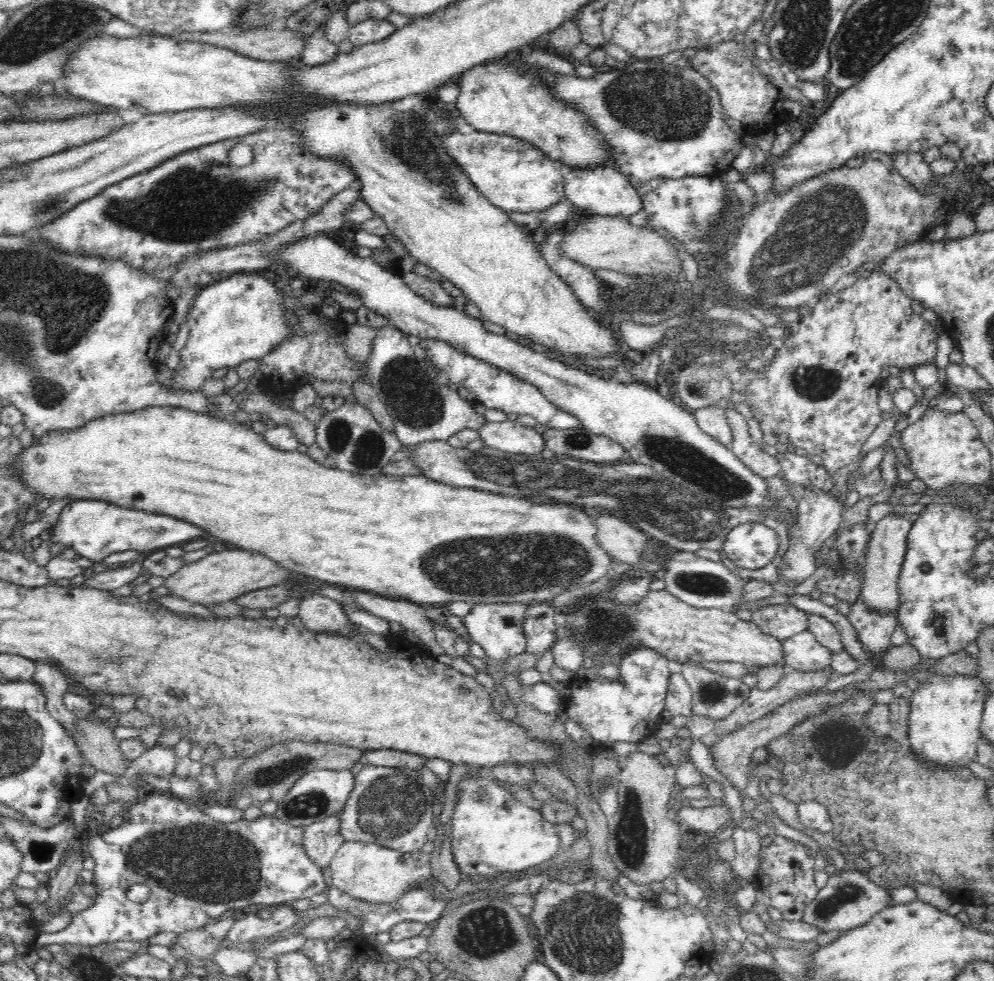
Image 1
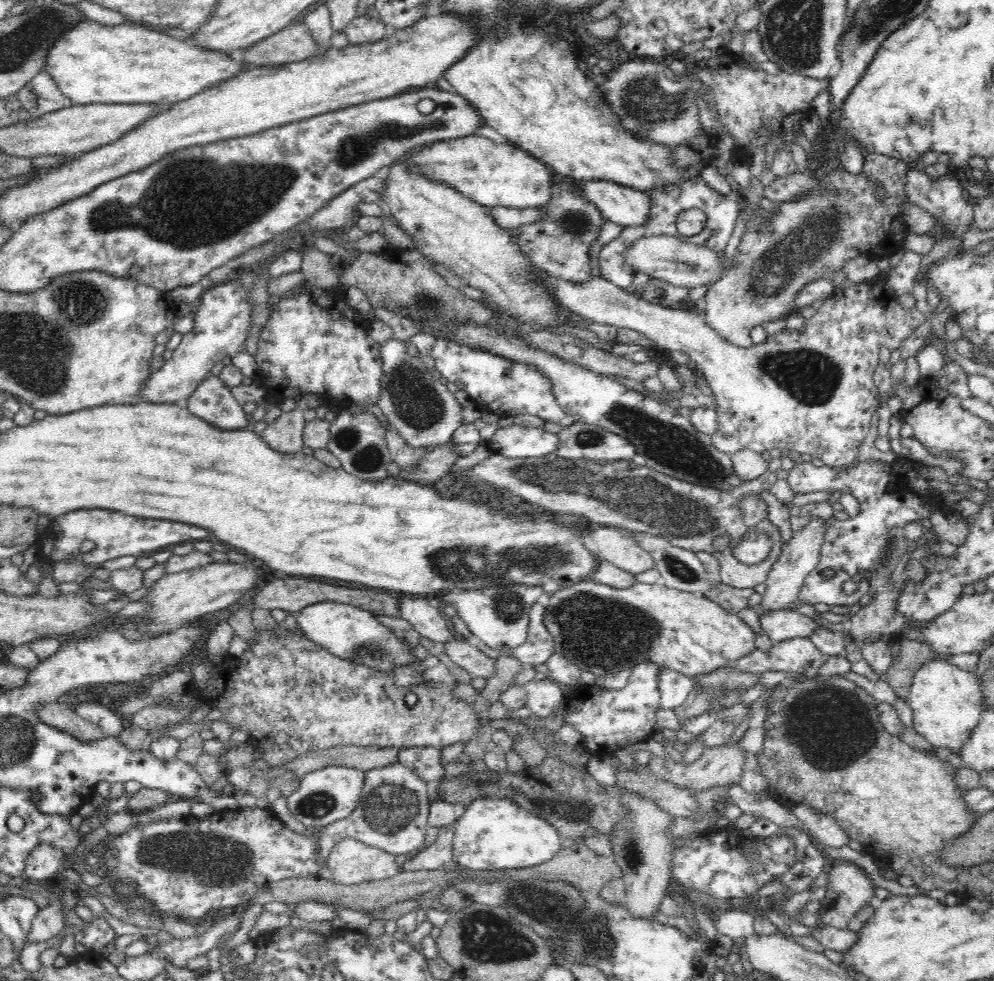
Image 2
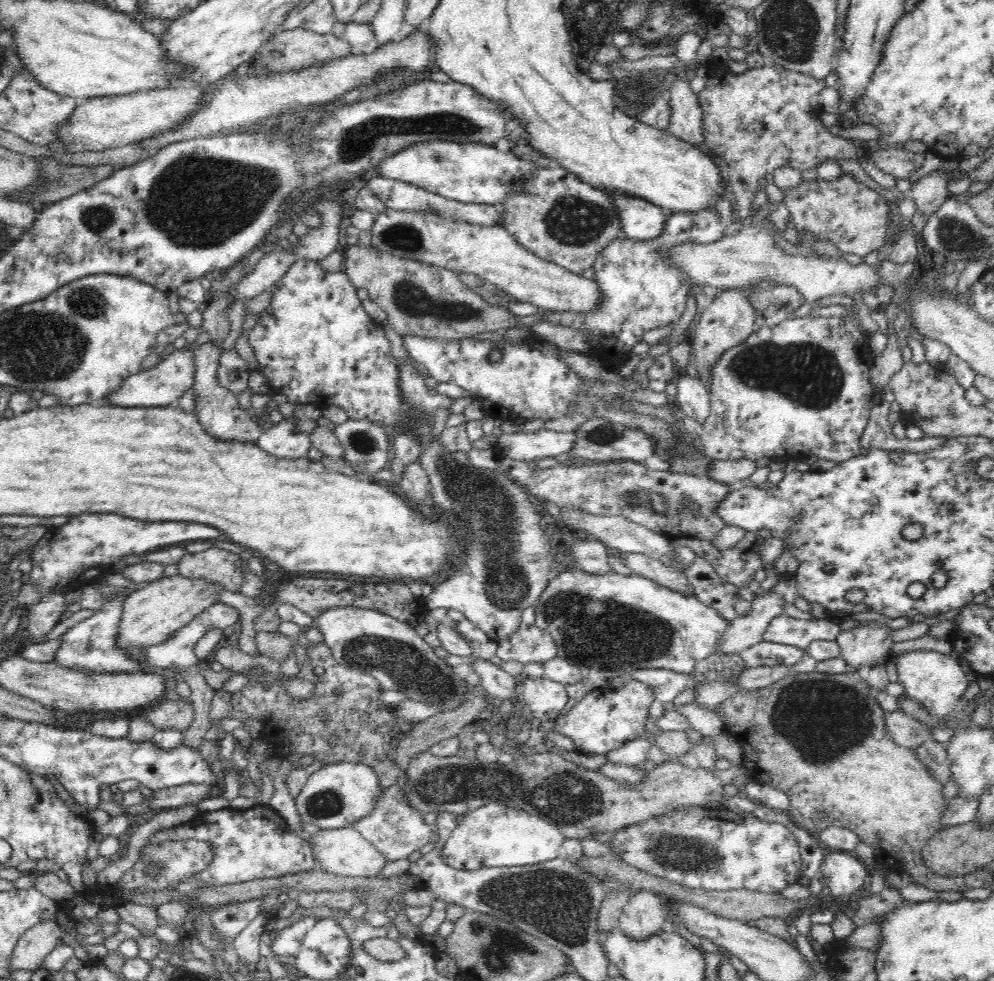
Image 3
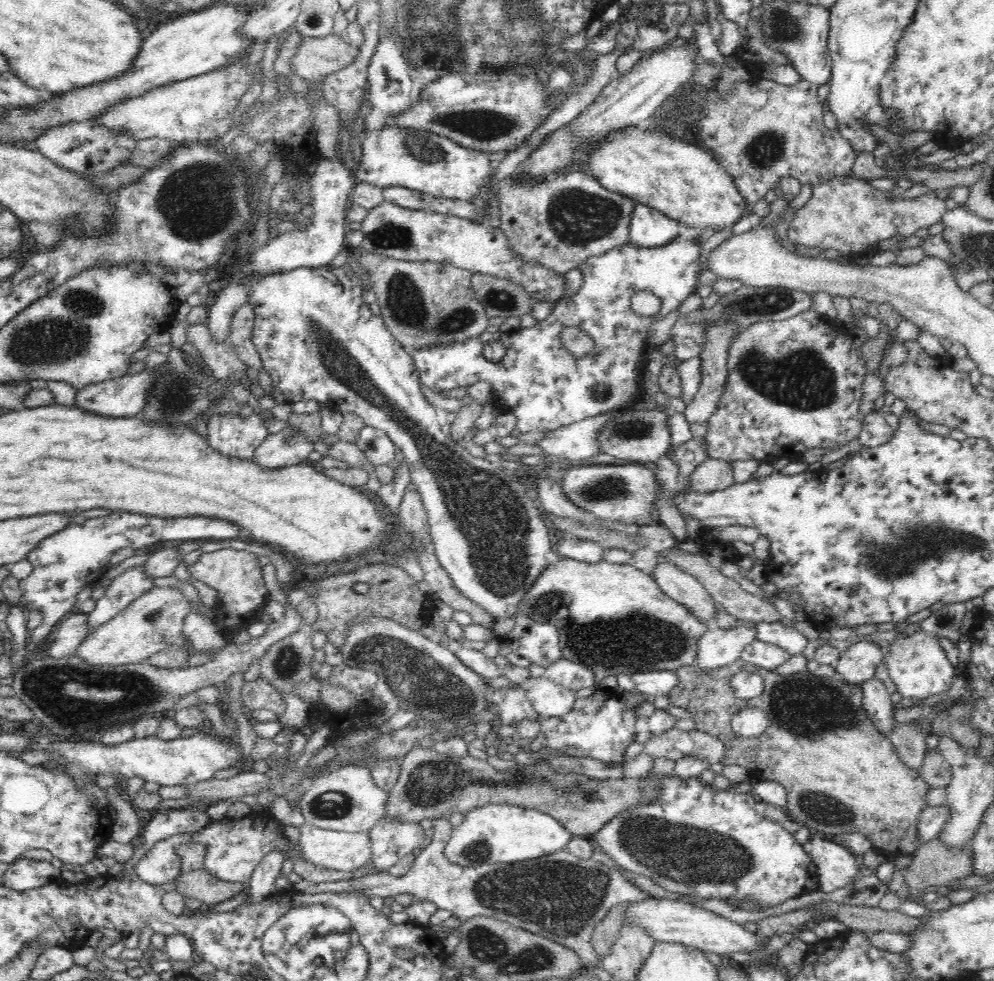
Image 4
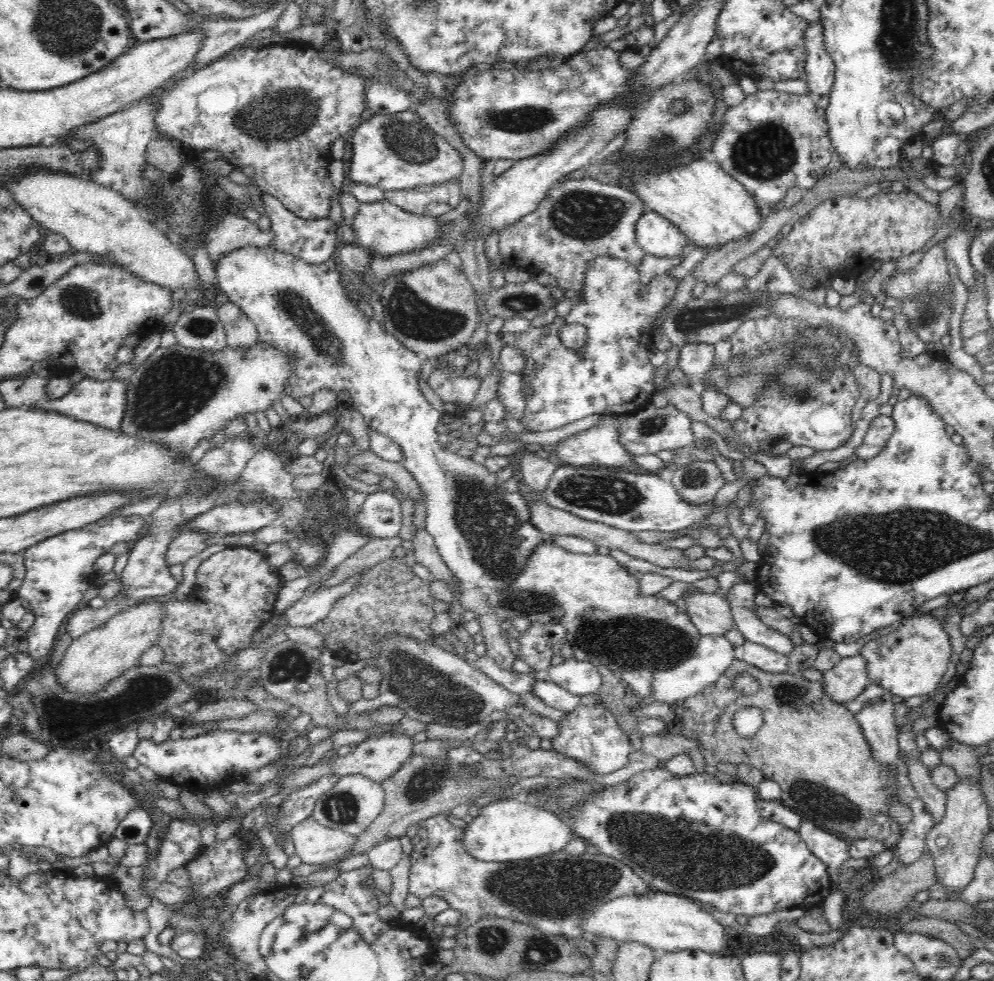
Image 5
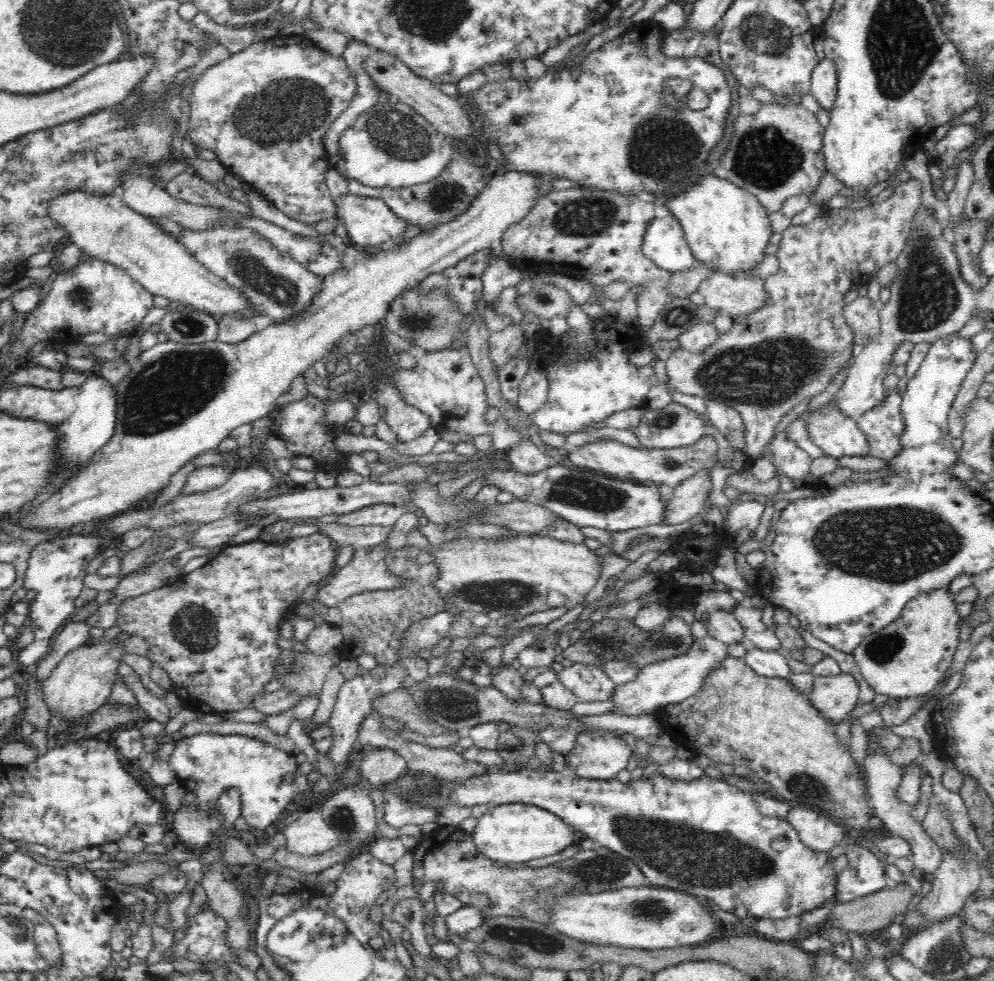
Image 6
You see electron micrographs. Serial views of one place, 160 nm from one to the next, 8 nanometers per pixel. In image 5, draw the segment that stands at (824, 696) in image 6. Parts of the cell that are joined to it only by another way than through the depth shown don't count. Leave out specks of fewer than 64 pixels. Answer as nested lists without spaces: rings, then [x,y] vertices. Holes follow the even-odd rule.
[[[858,656],[842,658],[837,666],[823,674],[822,685],[828,697],[838,703],[854,700],[868,684],[866,660]]]

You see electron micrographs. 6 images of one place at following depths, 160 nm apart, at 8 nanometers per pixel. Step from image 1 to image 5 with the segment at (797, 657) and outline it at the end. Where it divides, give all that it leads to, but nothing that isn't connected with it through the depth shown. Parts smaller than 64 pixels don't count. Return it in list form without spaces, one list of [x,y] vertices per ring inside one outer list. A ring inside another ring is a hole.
[[[747,642],[742,647],[742,660],[772,674],[787,672],[789,662],[788,655],[776,653],[764,645],[753,642]]]

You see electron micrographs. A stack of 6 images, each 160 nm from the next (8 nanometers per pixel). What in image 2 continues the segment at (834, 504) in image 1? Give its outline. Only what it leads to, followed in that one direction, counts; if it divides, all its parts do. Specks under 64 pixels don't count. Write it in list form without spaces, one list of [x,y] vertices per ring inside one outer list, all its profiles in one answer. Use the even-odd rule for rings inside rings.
[[[812,518],[802,530],[793,532],[790,541],[782,548],[780,557],[768,573],[768,579],[765,583],[767,588],[762,595],[763,600],[757,608],[759,614],[780,609],[790,609],[796,605],[800,590],[804,587],[805,579],[820,563],[821,547],[825,542],[826,530],[827,522],[824,519]]]

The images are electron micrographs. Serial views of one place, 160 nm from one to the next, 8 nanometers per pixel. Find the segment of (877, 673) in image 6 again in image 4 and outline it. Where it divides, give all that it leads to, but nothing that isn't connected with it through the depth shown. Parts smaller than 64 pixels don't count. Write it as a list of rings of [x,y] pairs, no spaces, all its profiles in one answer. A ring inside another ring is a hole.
[[[920,628],[913,635],[898,637],[890,643],[889,653],[884,661],[898,692],[905,698],[916,700],[942,694],[952,688],[955,668],[946,654],[935,635],[928,635]]]

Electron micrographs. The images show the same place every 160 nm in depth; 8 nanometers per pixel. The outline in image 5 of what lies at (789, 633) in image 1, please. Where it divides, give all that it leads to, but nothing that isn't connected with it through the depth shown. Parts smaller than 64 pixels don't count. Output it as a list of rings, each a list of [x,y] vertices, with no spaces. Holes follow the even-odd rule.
[[[754,583],[736,584],[729,593],[728,602],[731,604],[736,629],[740,630],[747,642],[764,645],[784,655],[790,655],[794,651],[794,642],[788,635],[764,624],[755,613],[755,597],[758,589]]]

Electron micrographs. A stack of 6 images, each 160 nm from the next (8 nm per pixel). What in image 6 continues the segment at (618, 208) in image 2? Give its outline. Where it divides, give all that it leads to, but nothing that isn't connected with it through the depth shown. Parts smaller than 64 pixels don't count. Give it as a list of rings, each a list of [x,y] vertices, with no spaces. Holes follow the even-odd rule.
[[[672,215],[654,217],[647,226],[642,243],[643,253],[670,273],[679,273],[698,264],[685,239],[683,226]]]

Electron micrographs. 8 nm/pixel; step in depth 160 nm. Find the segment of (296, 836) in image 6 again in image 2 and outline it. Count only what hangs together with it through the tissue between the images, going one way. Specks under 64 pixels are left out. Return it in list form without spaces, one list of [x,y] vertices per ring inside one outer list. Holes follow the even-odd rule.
[[[354,838],[336,842],[326,863],[332,871],[333,880],[346,886],[392,878],[402,870],[395,854]]]

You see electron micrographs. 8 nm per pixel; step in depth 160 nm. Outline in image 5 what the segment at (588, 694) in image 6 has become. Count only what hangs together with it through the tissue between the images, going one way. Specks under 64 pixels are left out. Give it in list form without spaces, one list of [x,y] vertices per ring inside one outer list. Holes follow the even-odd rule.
[[[567,655],[565,661],[549,669],[550,680],[575,695],[597,693],[602,686],[601,673],[589,661]]]

